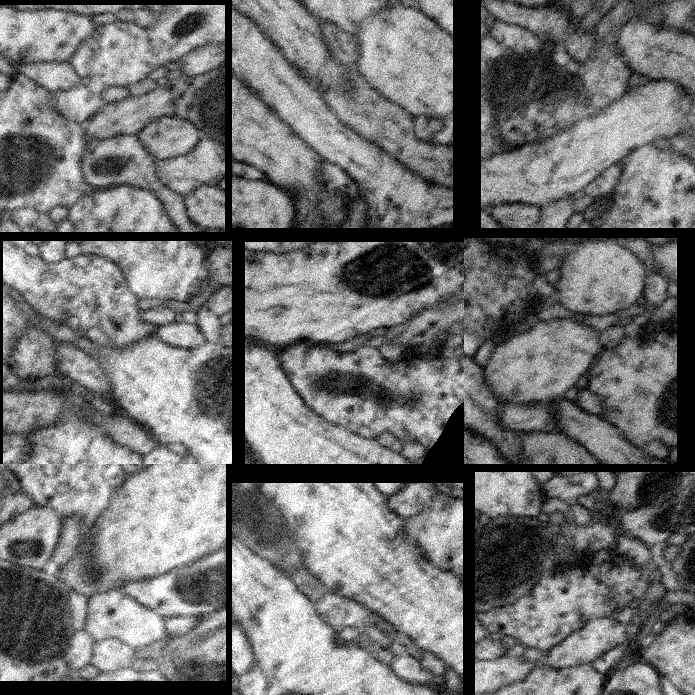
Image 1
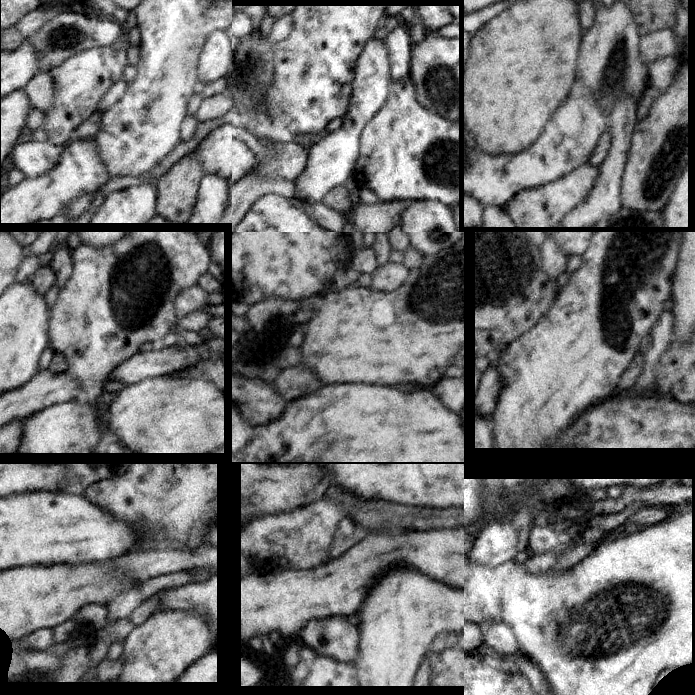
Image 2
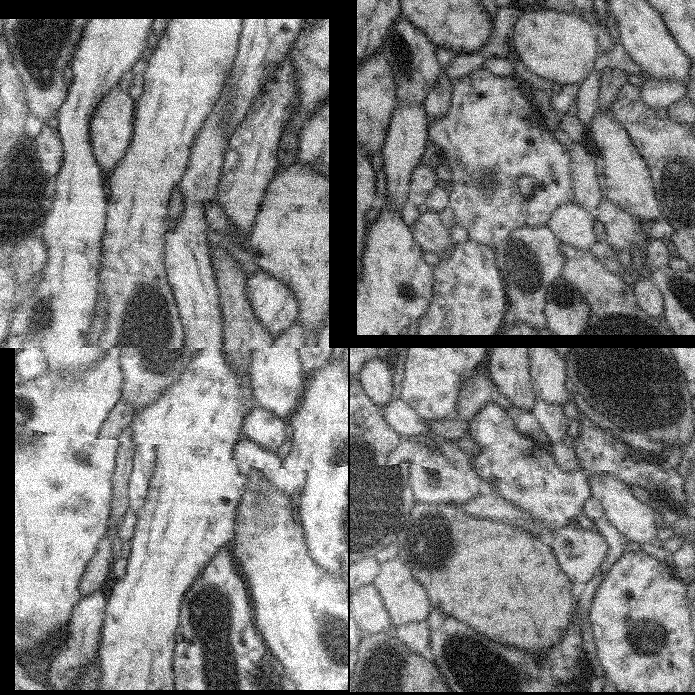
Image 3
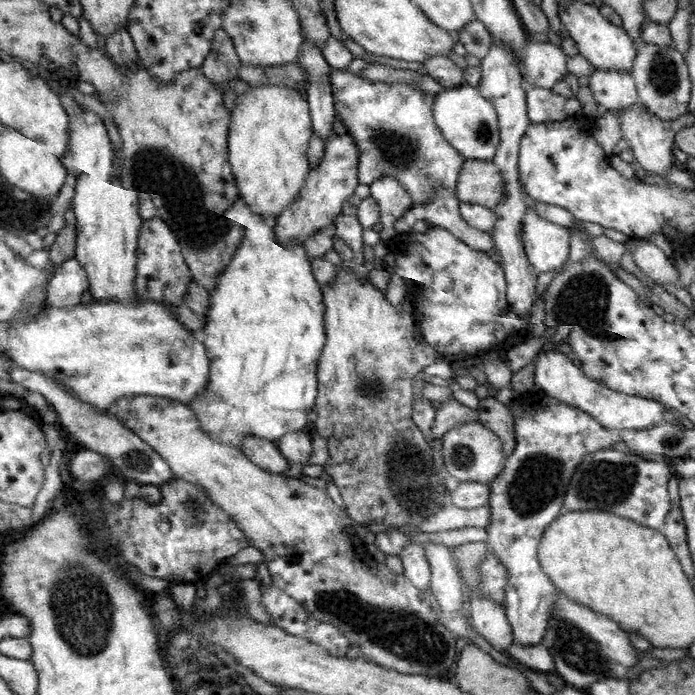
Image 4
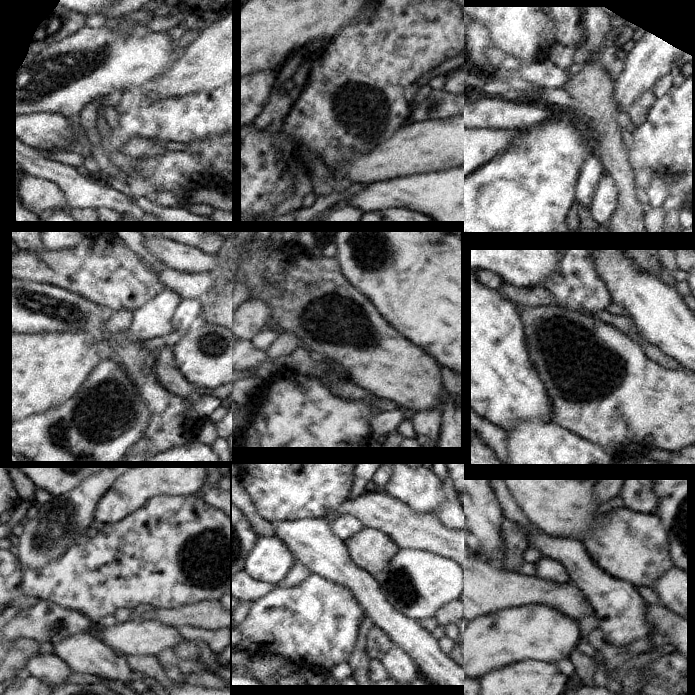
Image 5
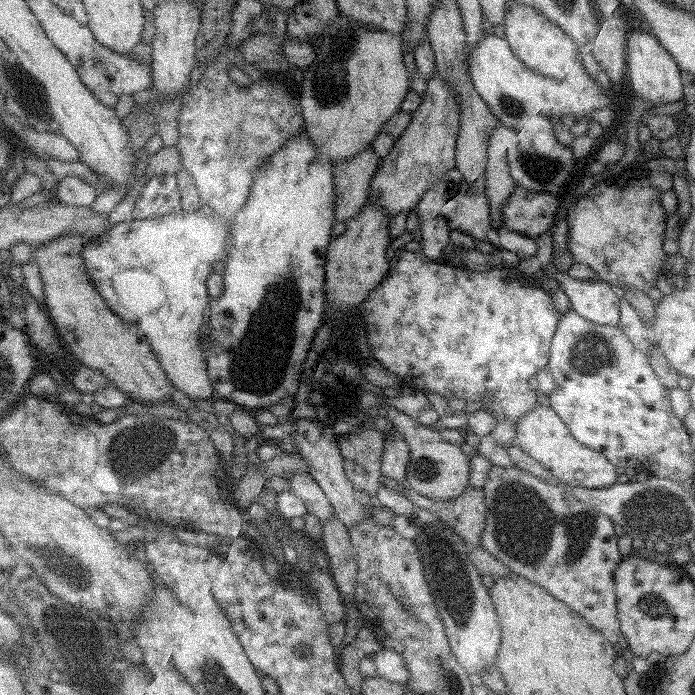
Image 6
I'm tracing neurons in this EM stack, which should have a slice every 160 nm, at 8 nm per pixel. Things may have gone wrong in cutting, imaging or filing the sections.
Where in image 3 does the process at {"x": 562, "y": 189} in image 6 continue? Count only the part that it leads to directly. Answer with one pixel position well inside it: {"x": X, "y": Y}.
{"x": 573, "y": 226}

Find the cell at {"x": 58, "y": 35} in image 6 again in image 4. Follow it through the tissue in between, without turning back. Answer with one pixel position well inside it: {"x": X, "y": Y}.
{"x": 27, "y": 162}

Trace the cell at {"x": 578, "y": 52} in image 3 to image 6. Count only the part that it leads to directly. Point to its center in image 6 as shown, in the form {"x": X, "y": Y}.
{"x": 537, "y": 42}

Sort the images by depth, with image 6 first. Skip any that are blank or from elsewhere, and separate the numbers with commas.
6, 5, 4, 2, 1, 3

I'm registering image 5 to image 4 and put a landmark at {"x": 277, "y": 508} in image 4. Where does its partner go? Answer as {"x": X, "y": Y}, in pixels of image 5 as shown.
{"x": 304, "y": 167}

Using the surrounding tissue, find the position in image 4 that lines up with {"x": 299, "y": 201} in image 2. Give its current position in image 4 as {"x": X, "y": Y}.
{"x": 517, "y": 327}

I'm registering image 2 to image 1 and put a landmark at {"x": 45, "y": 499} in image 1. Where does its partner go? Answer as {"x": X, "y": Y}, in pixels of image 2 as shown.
{"x": 410, "y": 187}

